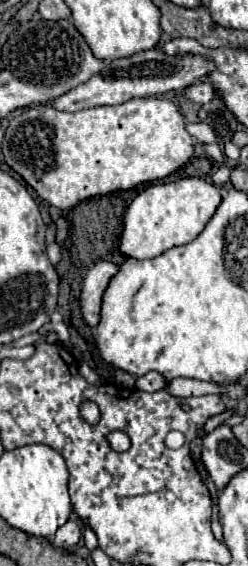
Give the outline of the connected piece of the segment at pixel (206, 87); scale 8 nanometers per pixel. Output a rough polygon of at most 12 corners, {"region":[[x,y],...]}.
{"region":[[195,80],[183,88],[191,102],[205,104],[215,98],[209,80]]}

